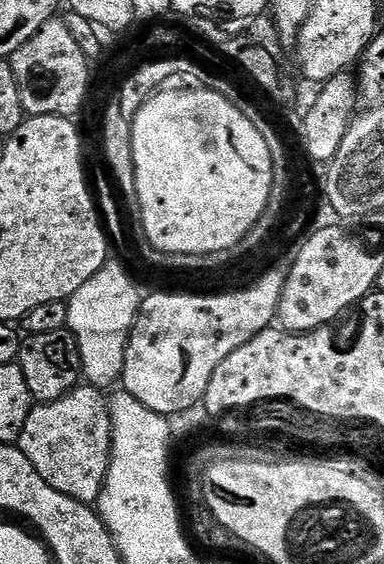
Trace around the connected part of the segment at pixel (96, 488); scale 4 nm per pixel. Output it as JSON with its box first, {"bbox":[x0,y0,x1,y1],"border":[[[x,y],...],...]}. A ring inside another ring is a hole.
{"bbox":[19,384,110,504],"border":[[[88,384],[78,385],[57,402],[34,405],[19,431],[20,457],[33,473],[53,490],[82,504],[96,503],[109,474],[110,407],[105,406],[101,394]]]}

